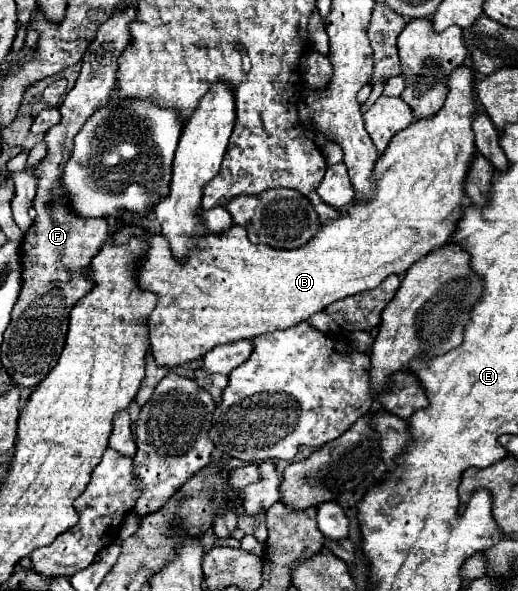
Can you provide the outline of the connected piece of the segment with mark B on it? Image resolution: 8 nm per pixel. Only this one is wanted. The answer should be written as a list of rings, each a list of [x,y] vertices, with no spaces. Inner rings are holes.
[[[462,64],[458,66],[452,74],[450,74],[450,80],[448,80],[448,96],[446,96],[446,102],[444,106],[430,118],[422,118],[422,120],[414,120],[408,128],[400,130],[388,144],[386,152],[380,156],[380,160],[376,162],[376,170],[374,170],[374,176],[378,180],[378,188],[376,188],[376,196],[374,200],[366,202],[366,204],[348,204],[344,206],[340,212],[342,216],[336,220],[336,222],[328,222],[324,224],[324,228],[304,246],[296,248],[296,250],[276,250],[276,248],[270,248],[270,246],[264,246],[264,244],[252,244],[248,240],[248,234],[242,226],[232,226],[232,230],[226,230],[222,234],[214,234],[210,232],[208,238],[202,238],[200,240],[200,250],[194,252],[188,262],[184,262],[184,266],[180,262],[176,262],[172,258],[172,252],[170,252],[170,246],[168,242],[160,236],[160,234],[150,234],[148,238],[148,254],[144,256],[144,260],[140,262],[140,284],[144,284],[148,290],[156,292],[158,294],[158,306],[154,308],[152,316],[148,318],[148,336],[150,336],[150,352],[156,360],[158,366],[166,366],[166,368],[172,368],[172,366],[182,366],[182,364],[188,364],[188,362],[194,362],[194,360],[200,360],[208,350],[220,346],[220,344],[228,344],[228,342],[236,342],[236,340],[248,340],[248,338],[254,338],[258,334],[266,334],[266,332],[274,332],[274,330],[284,330],[288,326],[294,326],[302,320],[308,320],[314,312],[320,312],[324,310],[328,304],[332,304],[334,300],[340,300],[340,298],[346,298],[346,296],[352,296],[352,294],[358,294],[358,292],[364,292],[364,290],[372,290],[376,286],[380,286],[380,282],[390,276],[390,274],[398,274],[402,276],[416,260],[420,260],[422,256],[426,256],[432,248],[436,246],[442,246],[444,242],[448,242],[456,230],[456,224],[458,220],[462,218],[462,212],[464,208],[468,206],[468,196],[464,192],[464,182],[468,178],[468,172],[470,172],[470,166],[472,166],[472,158],[474,158],[474,152],[476,152],[476,146],[474,146],[474,134],[472,134],[472,122],[476,118],[476,112],[478,112],[478,106],[476,106],[476,90],[474,90],[474,82],[476,82],[476,76],[474,76],[474,70],[470,64]]]

